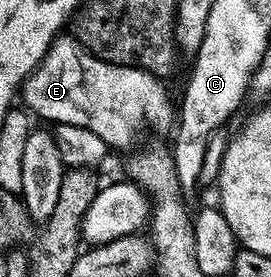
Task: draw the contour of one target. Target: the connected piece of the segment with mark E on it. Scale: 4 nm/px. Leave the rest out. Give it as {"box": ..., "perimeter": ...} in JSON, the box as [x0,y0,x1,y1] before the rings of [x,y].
{"box":[20,34,175,150],"perimeter":[[[62,34],[44,54],[34,73],[26,79],[20,89],[20,96],[21,99],[26,99],[25,107],[35,117],[38,115],[42,120],[51,120],[51,125],[54,126],[59,124],[84,126],[84,130],[100,134],[107,149],[114,150],[114,148],[132,147],[141,138],[146,124],[158,124],[161,120],[168,119],[170,115],[171,117],[175,115],[175,105],[174,108],[170,105],[170,96],[162,84],[165,83],[151,72],[147,72],[145,68],[109,64],[108,61],[86,51],[86,47],[73,35]]]}

